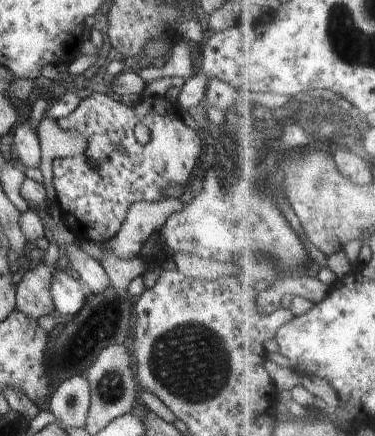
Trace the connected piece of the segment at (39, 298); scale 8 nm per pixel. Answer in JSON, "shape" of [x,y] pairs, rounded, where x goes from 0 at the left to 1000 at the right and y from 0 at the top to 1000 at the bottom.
{"shape":[[[160,576],[155,612],[125,612],[112,601],[91,601],[64,626],[61,640],[43,663],[43,713],[69,727],[101,736],[109,727],[131,725],[144,709],[133,677],[139,628],[147,619],[189,617],[176,583]]]}

